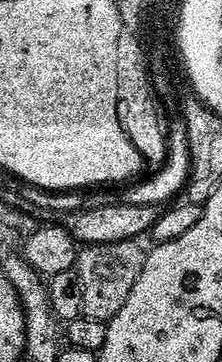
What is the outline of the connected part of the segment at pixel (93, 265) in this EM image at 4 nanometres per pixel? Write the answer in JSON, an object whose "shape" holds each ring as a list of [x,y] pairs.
{"shape":[[[135,239],[85,244],[77,251],[75,272],[81,282],[81,316],[107,322],[122,310],[134,282],[138,282],[138,274],[142,274],[146,252],[138,244]]]}

